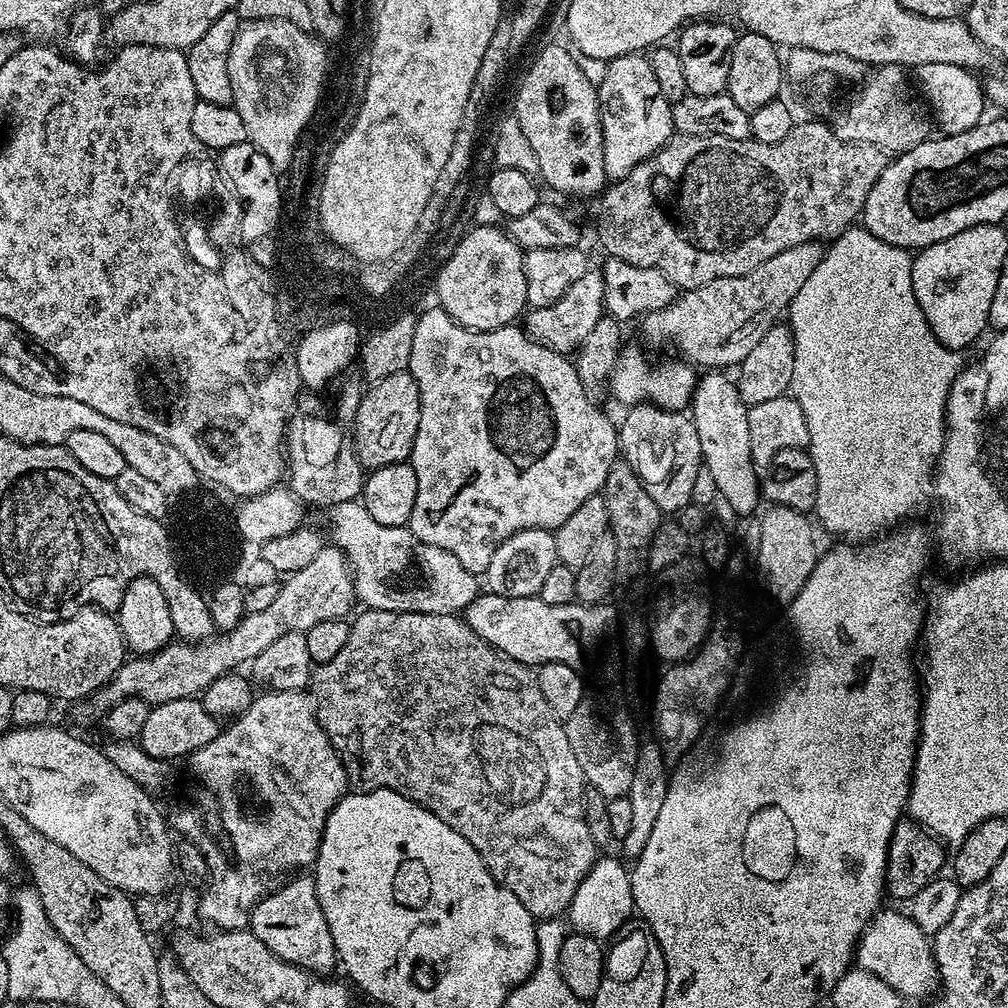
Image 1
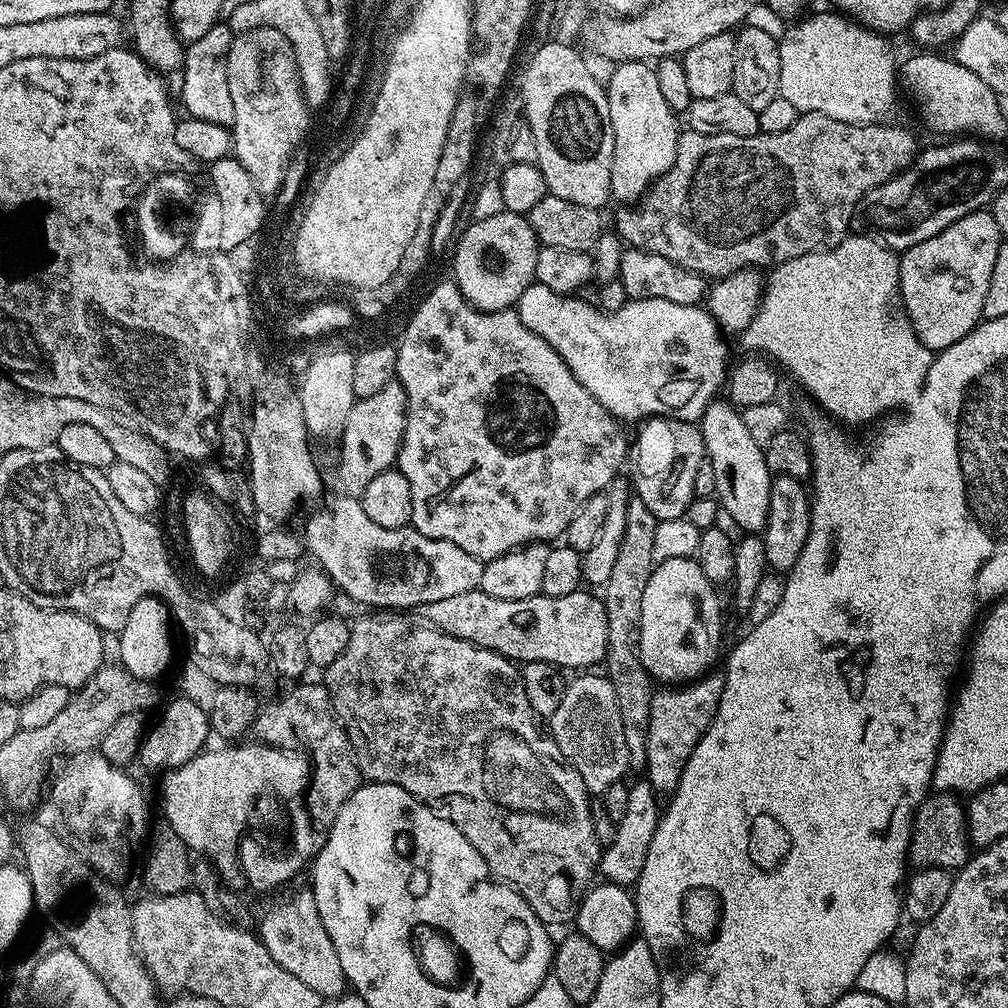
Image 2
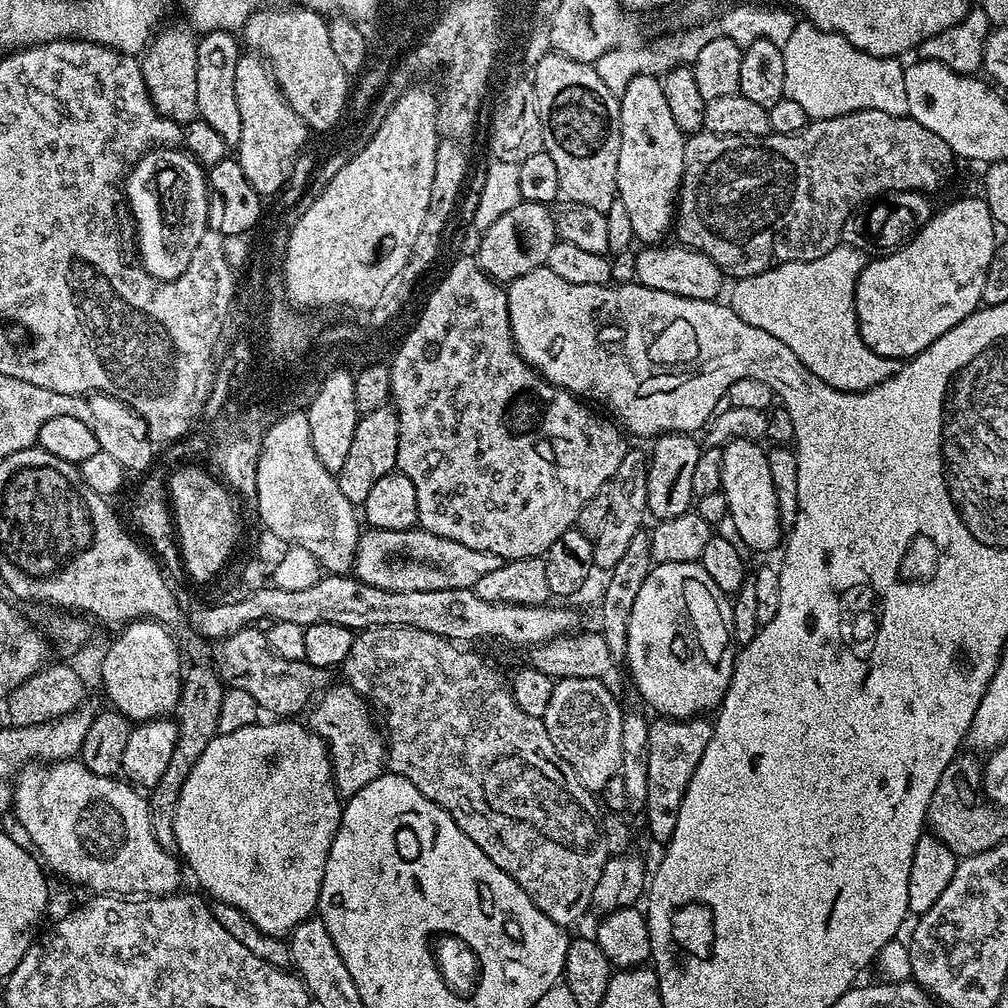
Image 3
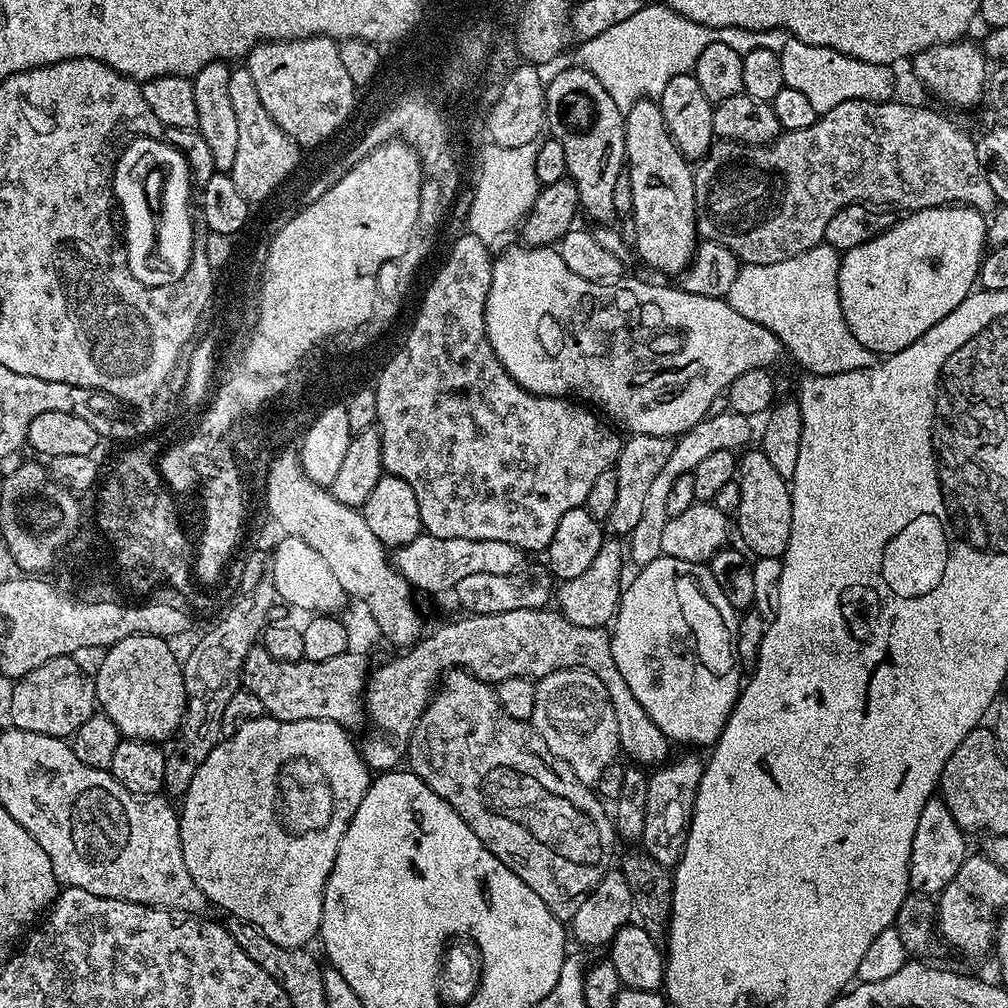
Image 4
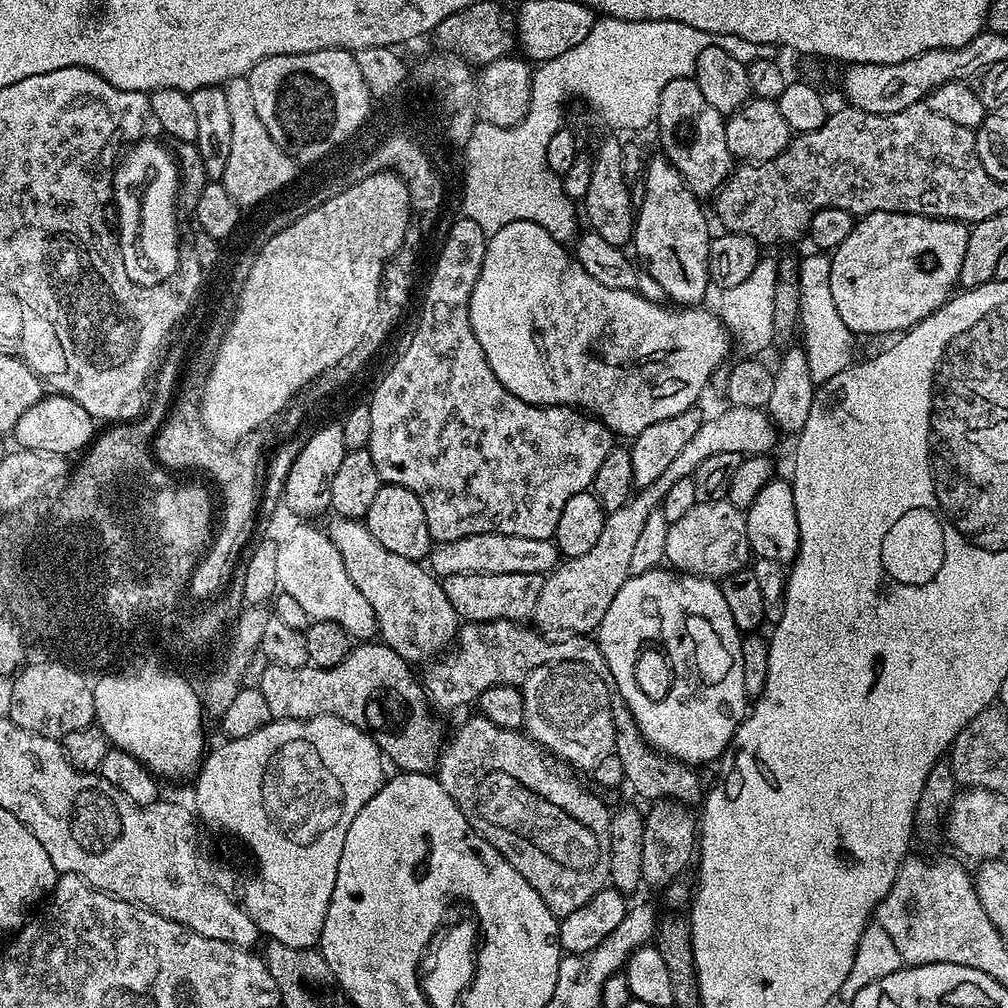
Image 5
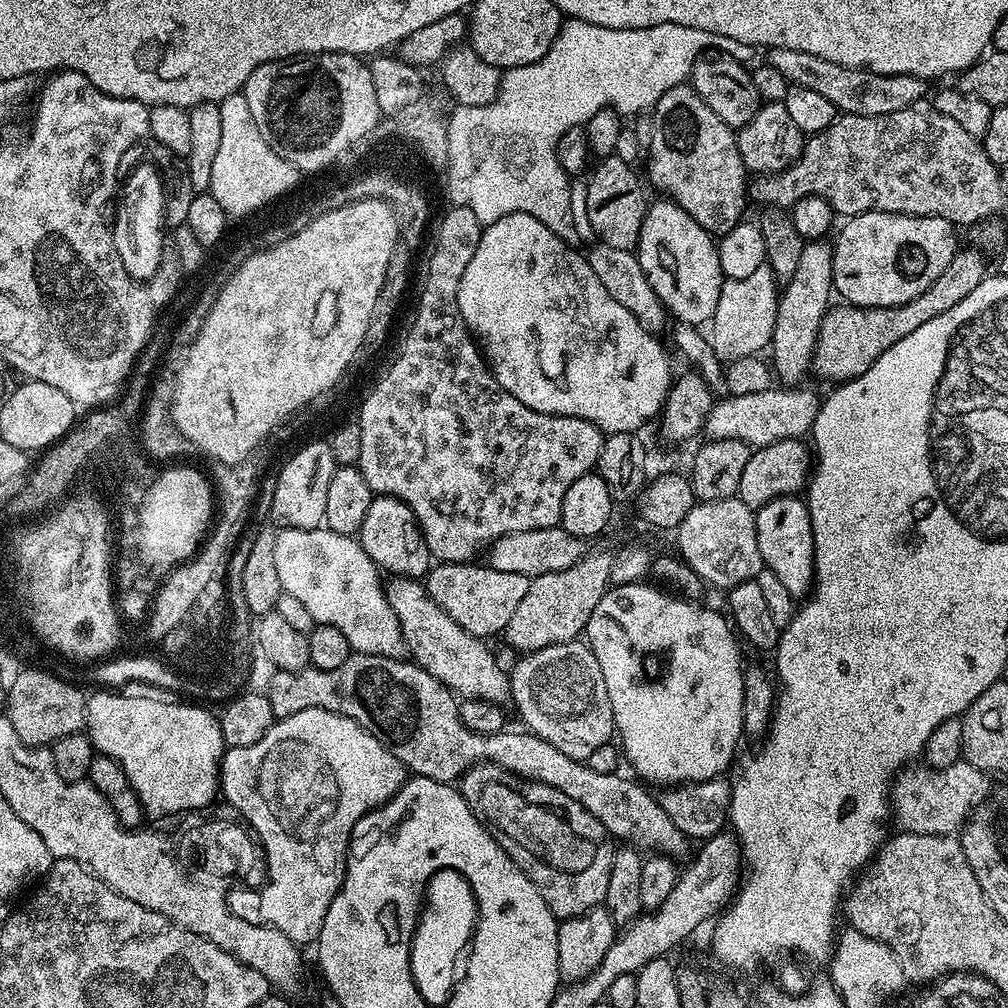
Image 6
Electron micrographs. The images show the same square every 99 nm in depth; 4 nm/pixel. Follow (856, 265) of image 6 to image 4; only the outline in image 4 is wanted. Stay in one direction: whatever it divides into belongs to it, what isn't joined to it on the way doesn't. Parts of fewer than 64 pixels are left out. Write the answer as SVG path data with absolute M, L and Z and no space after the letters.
M947 204L941 208L927 208L917 212L909 212L903 217L905 220L897 219L887 230L880 232L870 242L862 242L862 246L854 246L854 250L843 253L840 258L840 269L838 270L838 298L842 306L842 314L846 318L846 326L850 326L850 334L866 346L866 350L875 352L877 357L893 356L898 350L906 350L910 342L918 342L930 326L938 326L950 310L958 310L967 296L972 295L978 284L980 274L980 262L986 255L986 239L988 237L988 220L985 213L979 208L968 208L965 204Z

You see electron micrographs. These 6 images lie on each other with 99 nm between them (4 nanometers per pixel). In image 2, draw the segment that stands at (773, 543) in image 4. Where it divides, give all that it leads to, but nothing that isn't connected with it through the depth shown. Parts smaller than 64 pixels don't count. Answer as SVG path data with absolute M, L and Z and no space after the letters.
M713 402L698 421L704 435L704 451L710 466L714 466L714 496L723 515L729 516L744 534L763 533L770 510L770 486L773 473L764 461L764 448L754 442L746 430L743 415L731 403Z

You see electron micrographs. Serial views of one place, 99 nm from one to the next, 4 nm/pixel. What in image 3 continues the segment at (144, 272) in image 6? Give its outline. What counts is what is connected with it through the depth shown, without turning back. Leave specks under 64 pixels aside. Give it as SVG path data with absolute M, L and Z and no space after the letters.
M157 148L140 158L137 164L133 164L126 177L126 204L132 207L132 216L136 219L136 240L140 243L140 260L144 271L149 272L154 278L159 280L173 280L181 276L186 270L186 266L190 266L190 258L194 258L194 250L198 250L198 246L204 241L205 232L209 231L208 225L208 206L210 199L210 189L206 179L206 172L201 165L197 164L187 151L177 150L176 148Z

